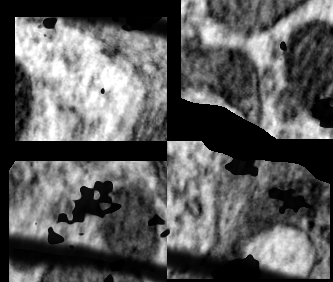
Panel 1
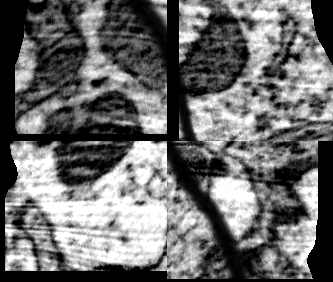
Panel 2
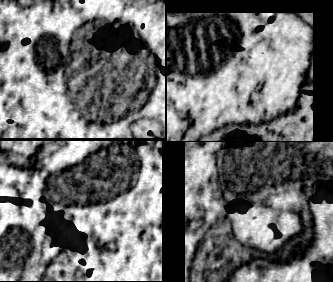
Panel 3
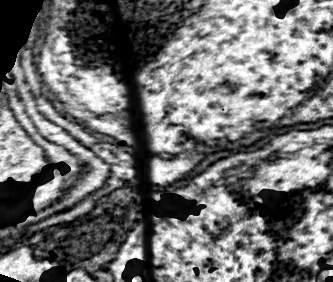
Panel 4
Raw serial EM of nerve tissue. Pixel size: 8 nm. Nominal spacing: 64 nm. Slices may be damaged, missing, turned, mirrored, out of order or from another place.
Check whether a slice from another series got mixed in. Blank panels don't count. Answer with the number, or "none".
4

